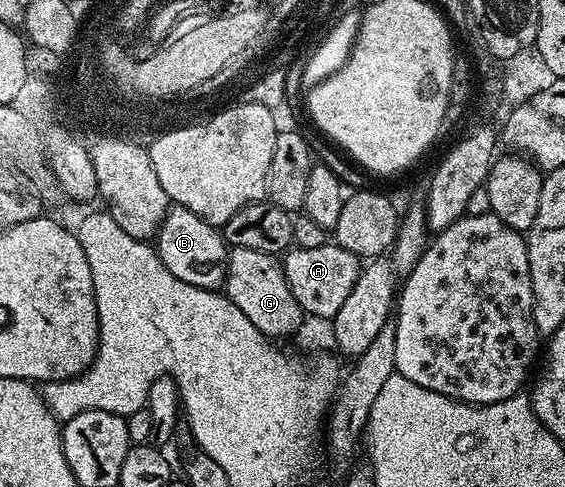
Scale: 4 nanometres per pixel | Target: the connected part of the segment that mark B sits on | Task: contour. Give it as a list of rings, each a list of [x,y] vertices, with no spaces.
[[[171,205],[166,211],[164,220],[158,225],[156,249],[164,268],[168,268],[176,280],[184,280],[184,284],[205,290],[218,290],[225,283],[228,253],[226,241],[219,227],[208,224],[196,216],[196,212],[188,212],[188,208]]]

